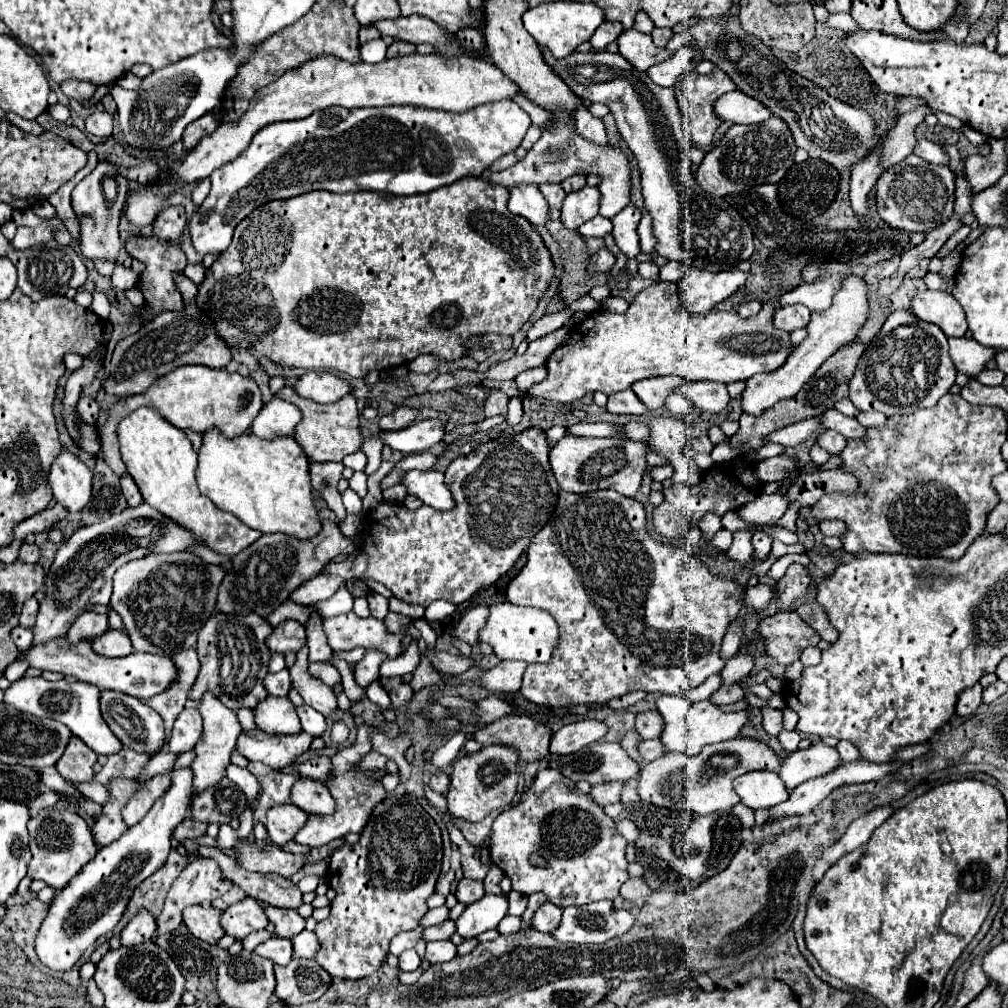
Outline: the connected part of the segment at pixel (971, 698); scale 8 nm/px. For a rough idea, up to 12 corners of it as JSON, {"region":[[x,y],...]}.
{"region":[[982,686],[966,688],[956,702],[958,716],[972,716],[982,704]]}

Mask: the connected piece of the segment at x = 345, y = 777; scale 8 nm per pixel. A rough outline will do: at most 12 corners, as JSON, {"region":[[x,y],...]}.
{"region":[[376,724],[332,756],[334,814],[308,816],[296,842],[318,848],[362,832],[386,798],[378,772],[356,770]]}

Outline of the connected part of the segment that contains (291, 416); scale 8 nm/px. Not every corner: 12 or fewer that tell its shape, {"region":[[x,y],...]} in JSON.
{"region":[[282,398],[262,406],[250,426],[260,438],[294,434],[302,412]]}

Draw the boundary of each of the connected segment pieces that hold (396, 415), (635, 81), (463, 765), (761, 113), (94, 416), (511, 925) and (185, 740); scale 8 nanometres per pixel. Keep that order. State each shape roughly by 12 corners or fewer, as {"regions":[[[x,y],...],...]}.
{"regions":[[[396,408],[380,418],[382,430],[410,426],[420,414],[418,408]],[[620,54],[552,70],[602,102],[642,172],[656,252],[710,272],[752,256],[746,218],[696,186],[674,88]],[[484,746],[454,760],[448,812],[480,822],[510,806],[518,752]],[[740,90],[720,96],[720,118],[762,124],[772,116],[762,102]],[[92,398],[78,400],[80,418],[88,424],[98,420],[98,404]],[[504,916],[500,934],[514,934],[522,926],[520,918]],[[184,708],[174,722],[168,748],[188,752],[202,736],[198,710]]]}

